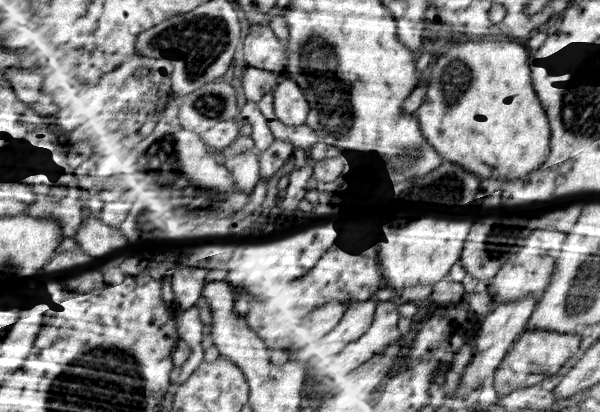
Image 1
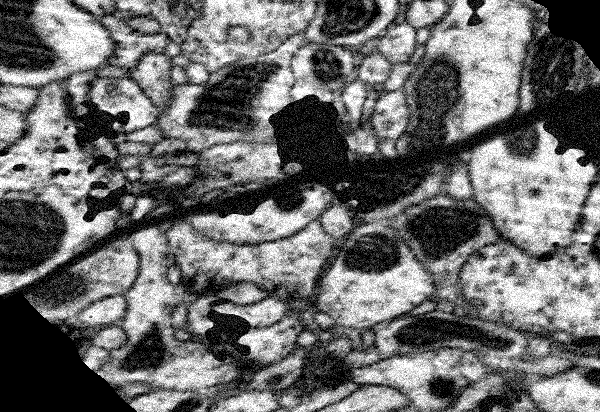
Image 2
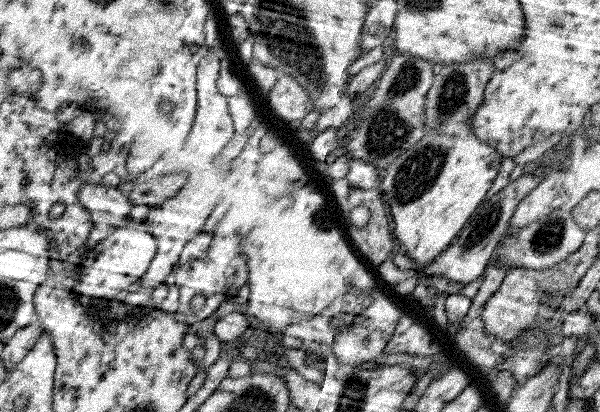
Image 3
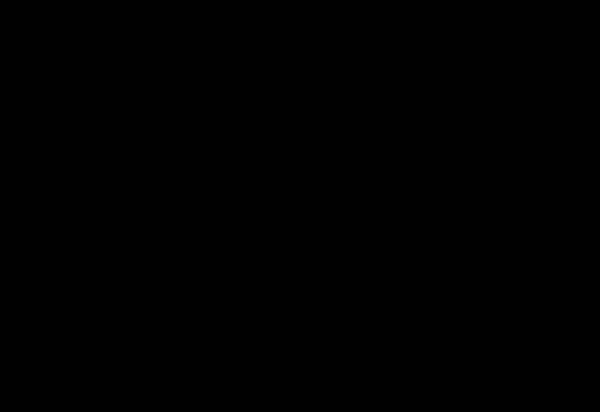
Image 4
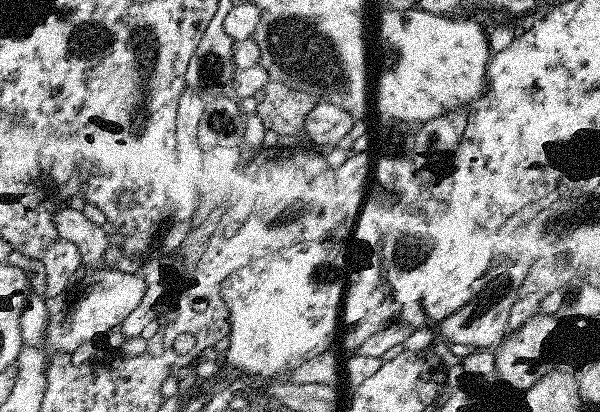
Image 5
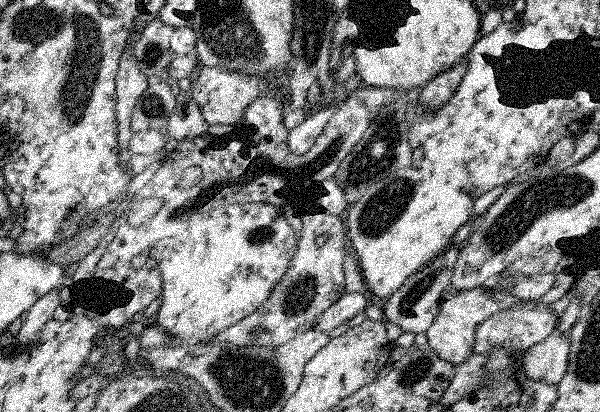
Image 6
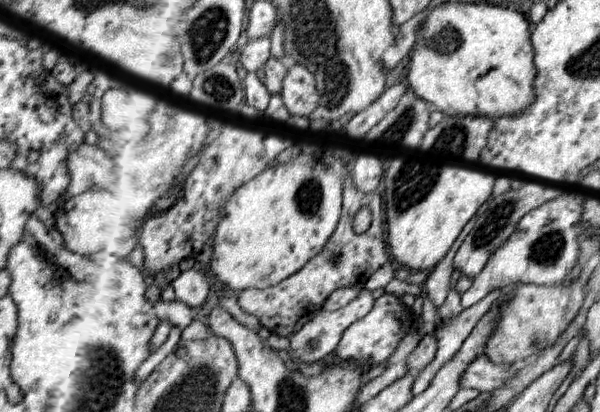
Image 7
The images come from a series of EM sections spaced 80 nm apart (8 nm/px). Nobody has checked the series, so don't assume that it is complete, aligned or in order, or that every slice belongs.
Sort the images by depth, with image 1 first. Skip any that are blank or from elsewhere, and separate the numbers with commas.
1, 2, 7, 3, 5, 6

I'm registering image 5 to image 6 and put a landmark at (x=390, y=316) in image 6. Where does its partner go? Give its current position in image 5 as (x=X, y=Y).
(x=449, y=336)

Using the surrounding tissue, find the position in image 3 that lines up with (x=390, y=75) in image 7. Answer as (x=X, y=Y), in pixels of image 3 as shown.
(x=381, y=39)

